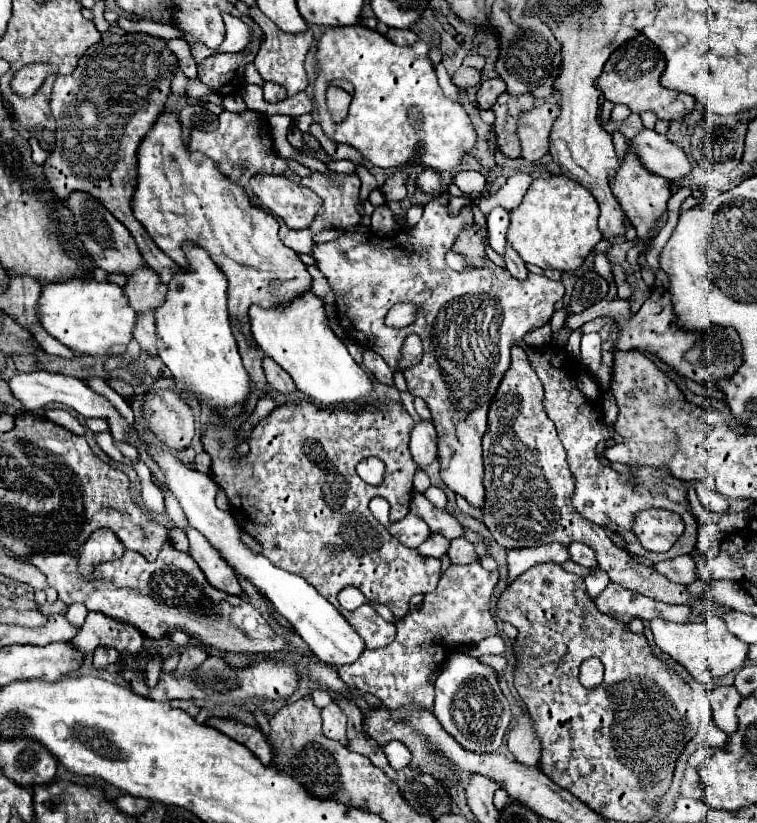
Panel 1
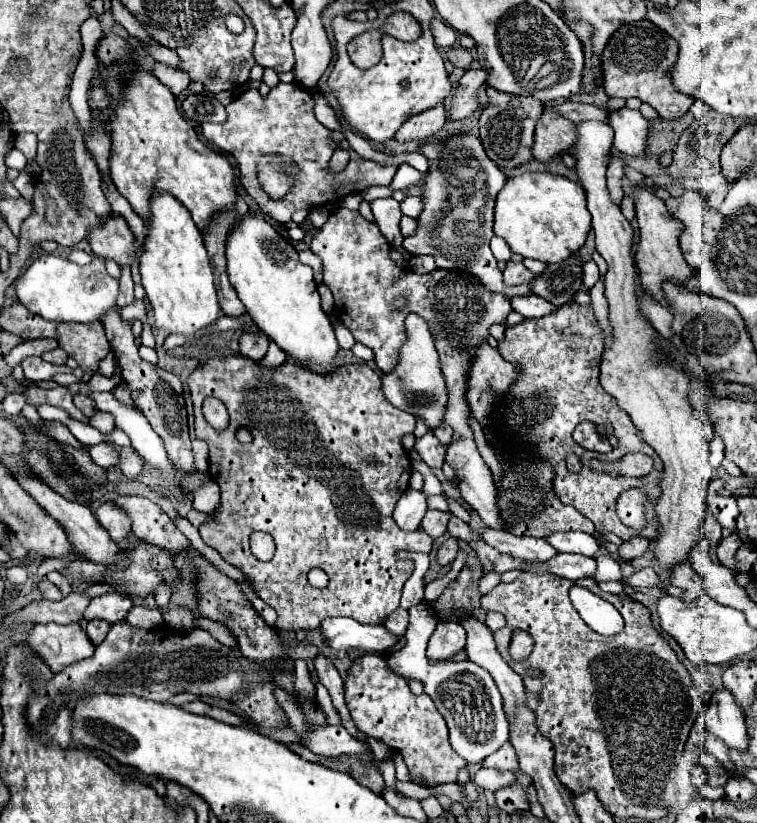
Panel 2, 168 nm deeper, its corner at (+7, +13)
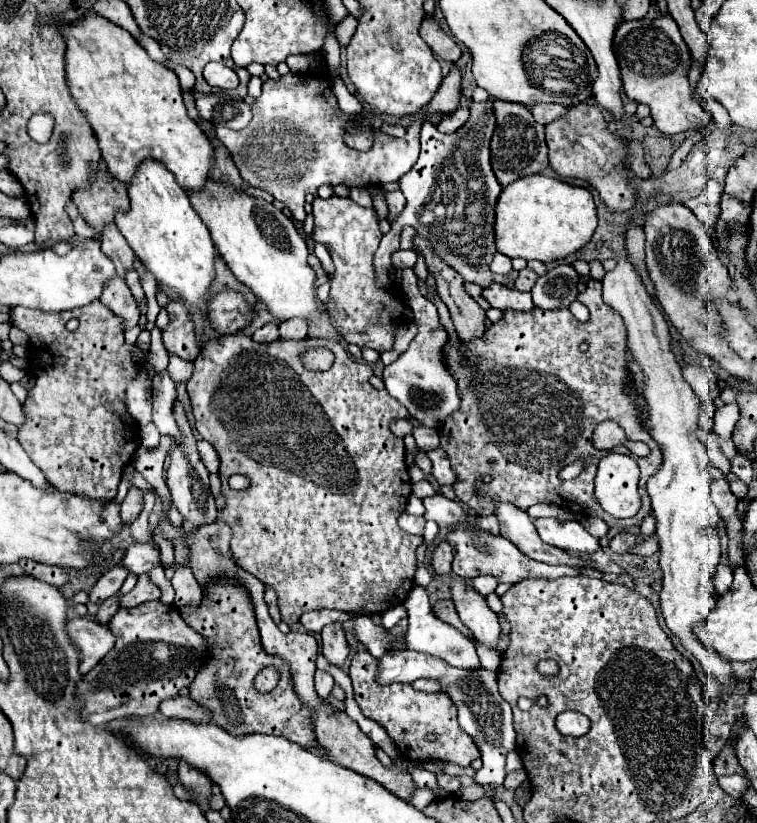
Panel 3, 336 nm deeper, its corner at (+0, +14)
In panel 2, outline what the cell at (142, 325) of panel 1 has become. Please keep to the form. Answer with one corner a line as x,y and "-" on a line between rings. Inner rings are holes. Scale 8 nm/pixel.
122,270
120,276
120,294
118,294
118,306
124,308
134,302
134,282
130,276
130,270

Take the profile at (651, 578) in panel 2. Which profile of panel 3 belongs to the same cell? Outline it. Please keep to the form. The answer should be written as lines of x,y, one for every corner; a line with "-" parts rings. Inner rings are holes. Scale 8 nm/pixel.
459,523
455,525
445,539
453,547
453,573
463,579
475,579
479,575
493,575
499,583
519,583
531,577
543,577
543,579
557,579
565,575
579,575
579,569
567,567
567,565
547,565
529,559
525,553
521,553
509,539
503,535
491,535
489,531
479,529
477,525

